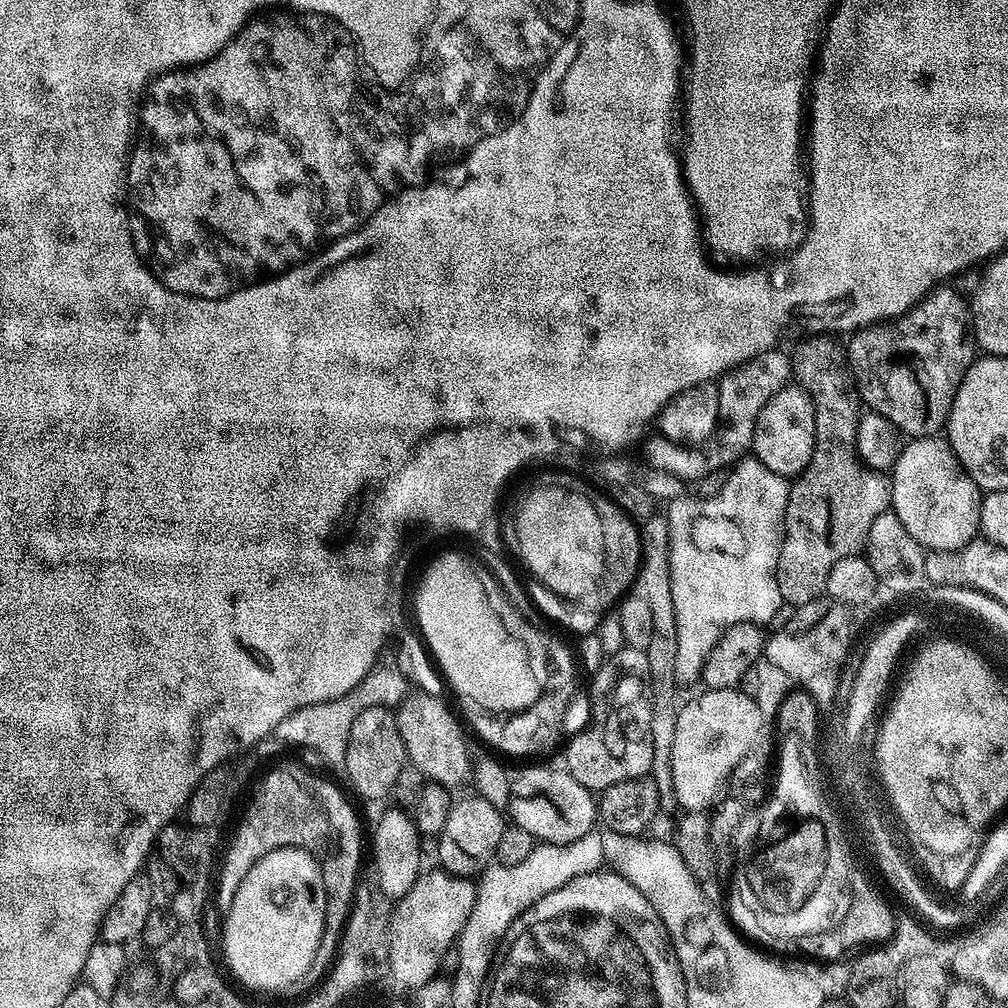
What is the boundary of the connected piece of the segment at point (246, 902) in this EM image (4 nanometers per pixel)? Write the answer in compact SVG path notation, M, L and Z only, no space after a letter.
M303 848L274 850L250 866L238 890L231 893L232 905L223 924L223 957L236 980L245 976L248 984L287 984L292 988L304 979L306 970L310 970L310 962L314 962L314 954L324 929L326 892L322 886L322 876L315 857Z

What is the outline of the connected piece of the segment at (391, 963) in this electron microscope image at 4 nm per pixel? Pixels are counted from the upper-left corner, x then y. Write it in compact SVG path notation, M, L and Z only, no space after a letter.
M421 871L408 893L395 901L389 918L388 970L393 972L396 982L404 983L409 990L422 987L439 973L436 971L440 959L447 952L449 955L476 901L476 885L471 879L435 871Z

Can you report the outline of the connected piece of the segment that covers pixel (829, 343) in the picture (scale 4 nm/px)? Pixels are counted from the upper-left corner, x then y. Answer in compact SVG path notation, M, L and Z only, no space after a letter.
M812 334L807 337L796 348L796 353L791 353L792 374L795 383L810 394L814 402L814 454L810 454L810 462L803 468L799 476L791 481L788 490L788 501L784 511L784 526L782 529L782 539L780 542L780 553L778 554L778 566L776 567L776 581L780 591L781 601L785 604L795 604L797 606L808 604L812 600L821 599L825 595L824 587L826 578L830 578L830 569L834 567L834 562L839 562L842 558L861 555L864 551L864 543L870 534L870 525L878 519L878 514L889 511L892 507L892 482L885 473L875 472L872 468L861 462L860 455L856 449L856 439L858 438L858 422L862 415L862 401L856 389L856 380L852 376L852 369L848 367L848 354L843 343L839 344L837 337L832 334Z

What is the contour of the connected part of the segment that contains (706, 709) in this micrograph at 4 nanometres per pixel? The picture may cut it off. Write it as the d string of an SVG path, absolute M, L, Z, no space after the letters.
M735 687L704 690L697 700L685 703L678 714L678 727L674 729L674 746L672 747L672 796L684 810L704 810L717 799L716 791L724 784L724 779L735 768L742 765L742 756L746 754L757 737L760 725L760 712L752 708L751 695L740 692Z

